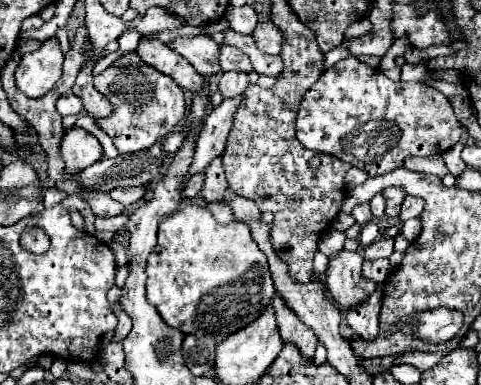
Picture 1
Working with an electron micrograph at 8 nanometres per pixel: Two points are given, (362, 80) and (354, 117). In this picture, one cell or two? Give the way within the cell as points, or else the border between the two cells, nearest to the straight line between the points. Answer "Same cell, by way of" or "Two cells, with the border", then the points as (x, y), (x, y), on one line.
Same cell, by way of (356, 99)

